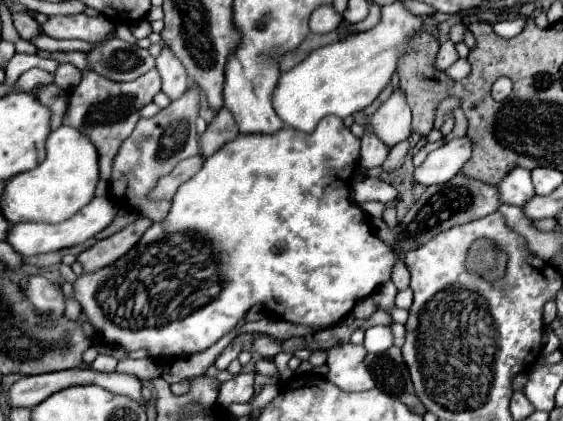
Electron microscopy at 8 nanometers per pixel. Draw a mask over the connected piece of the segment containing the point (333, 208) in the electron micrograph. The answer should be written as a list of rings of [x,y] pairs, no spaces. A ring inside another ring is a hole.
[[[336,116],[322,118],[312,134],[304,134],[304,132],[298,132],[288,126],[274,134],[238,134],[232,142],[228,142],[216,154],[212,154],[196,176],[192,176],[188,182],[184,182],[184,186],[180,186],[180,190],[176,192],[176,196],[172,200],[172,210],[170,210],[168,218],[164,222],[148,228],[146,234],[142,236],[142,240],[124,258],[120,258],[112,266],[106,266],[94,274],[82,274],[74,284],[74,298],[80,302],[88,320],[100,330],[102,338],[106,338],[112,344],[124,346],[128,352],[148,348],[152,358],[166,360],[166,362],[172,358],[190,356],[190,354],[210,348],[224,334],[228,334],[252,306],[266,308],[266,314],[274,314],[274,318],[286,320],[290,324],[304,324],[310,328],[326,328],[330,324],[336,324],[340,318],[344,318],[346,314],[352,312],[352,308],[358,300],[368,298],[376,286],[390,280],[392,268],[398,260],[392,246],[388,246],[384,240],[380,240],[374,234],[364,210],[350,200],[350,184],[354,178],[354,170],[358,166],[358,160],[360,160],[360,140]],[[208,250],[212,252],[216,266],[200,268],[202,266],[200,256],[208,256]],[[194,282],[198,282],[198,286],[200,286],[198,294],[184,298],[182,288],[186,284],[194,284]]]

